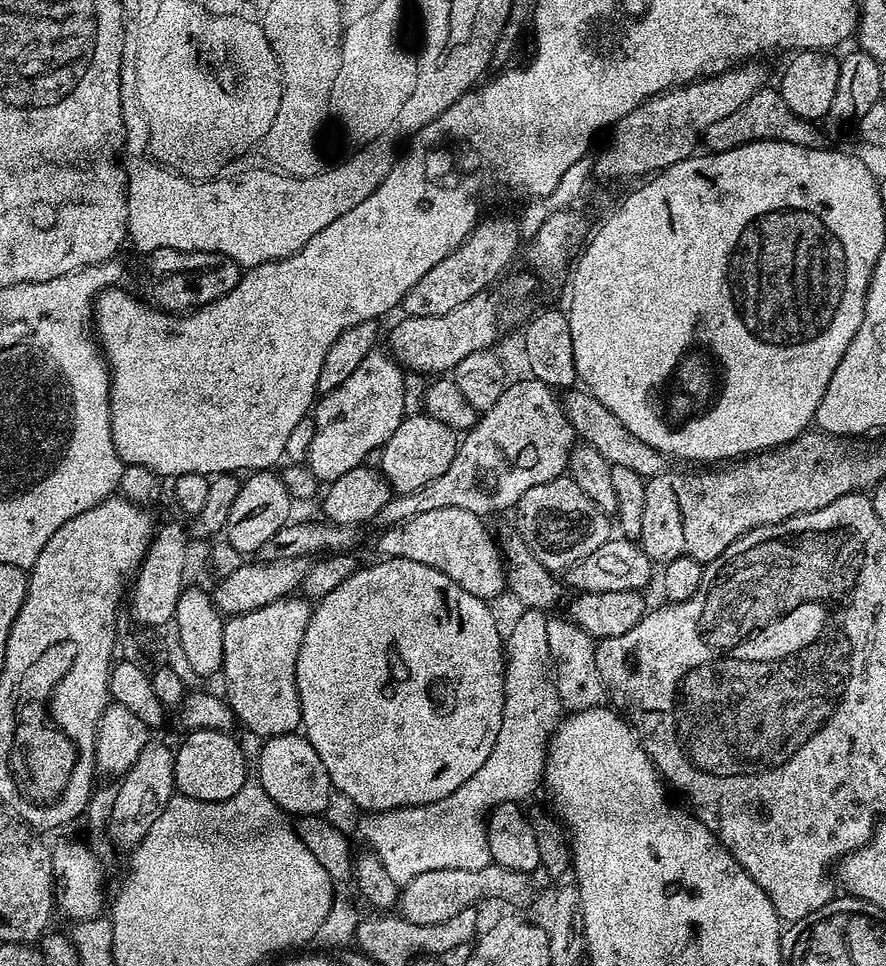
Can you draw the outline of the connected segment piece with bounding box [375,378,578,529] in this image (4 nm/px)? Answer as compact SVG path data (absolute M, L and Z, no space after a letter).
M525 379L511 381L502 390L502 398L490 410L479 413L476 425L463 433L446 474L418 486L418 490L395 493L378 510L375 523L385 529L429 510L447 508L470 510L470 514L488 518L491 512L515 509L526 490L565 475L568 455L578 440L574 426L566 418L561 397L550 385Z

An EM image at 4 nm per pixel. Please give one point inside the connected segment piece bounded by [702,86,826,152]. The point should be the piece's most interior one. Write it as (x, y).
(765, 116)

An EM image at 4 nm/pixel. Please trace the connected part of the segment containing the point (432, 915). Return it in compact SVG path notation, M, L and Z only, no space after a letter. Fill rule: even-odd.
M490 863L482 870L426 870L426 874L418 874L409 884L403 885L398 905L399 915L414 922L418 926L434 926L454 918L454 914L462 914L462 910L476 908L483 900L501 900L504 904L513 904L516 908L528 908L538 892L531 875L518 870L506 870L506 866Z

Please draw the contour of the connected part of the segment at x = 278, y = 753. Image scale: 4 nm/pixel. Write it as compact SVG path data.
M291 732L267 737L254 776L260 781L262 790L266 790L289 817L318 816L329 811L328 803L334 797L332 783L326 774L326 766L322 766L322 758L318 758L318 750L314 750L302 734Z

